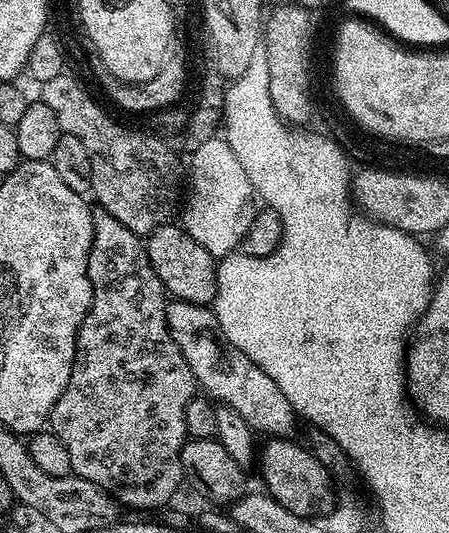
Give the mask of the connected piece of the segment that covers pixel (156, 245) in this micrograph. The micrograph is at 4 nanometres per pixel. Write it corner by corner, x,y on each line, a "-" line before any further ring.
174,222
161,224
157,230
145,237
144,243
152,270
156,270
160,282
173,299
213,305
216,294
214,283
218,277
215,257
210,256
208,250
204,250
200,242
196,242
196,238
187,234
185,228

